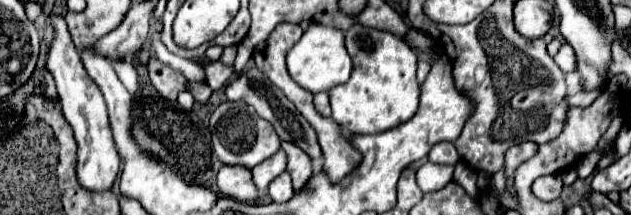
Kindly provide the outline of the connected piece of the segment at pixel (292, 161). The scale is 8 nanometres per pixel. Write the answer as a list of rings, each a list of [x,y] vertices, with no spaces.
[[[282,141],[282,149],[286,151],[286,157],[288,157],[286,171],[292,177],[294,189],[302,189],[302,185],[312,175],[312,161],[310,161],[310,157],[298,145],[290,145],[290,143]]]

